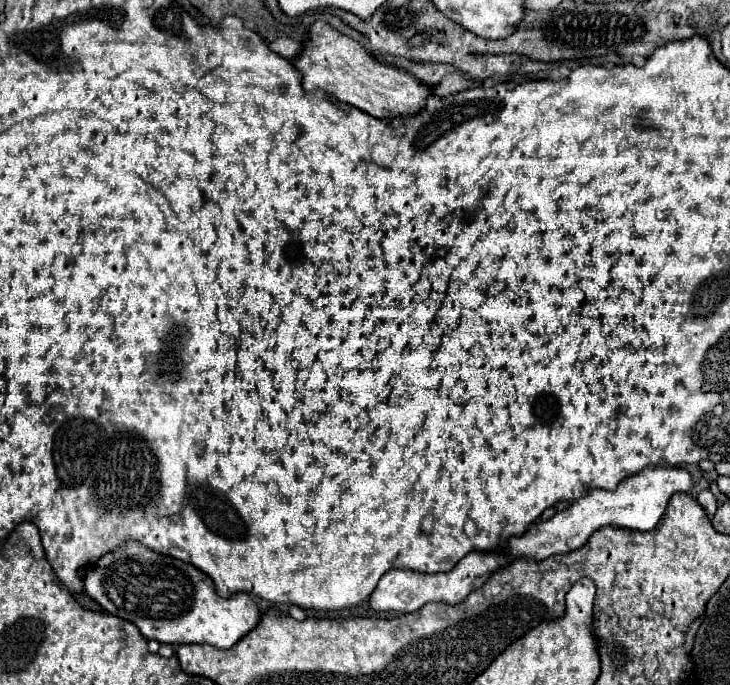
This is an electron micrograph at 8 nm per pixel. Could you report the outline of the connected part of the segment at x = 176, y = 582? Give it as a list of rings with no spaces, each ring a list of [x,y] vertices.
[[[126,542],[112,554],[104,554],[104,558],[88,570],[84,592],[108,614],[132,622],[146,640],[158,640],[160,644],[210,644],[230,648],[246,636],[262,616],[248,594],[222,598],[202,570],[156,554],[142,542]]]

